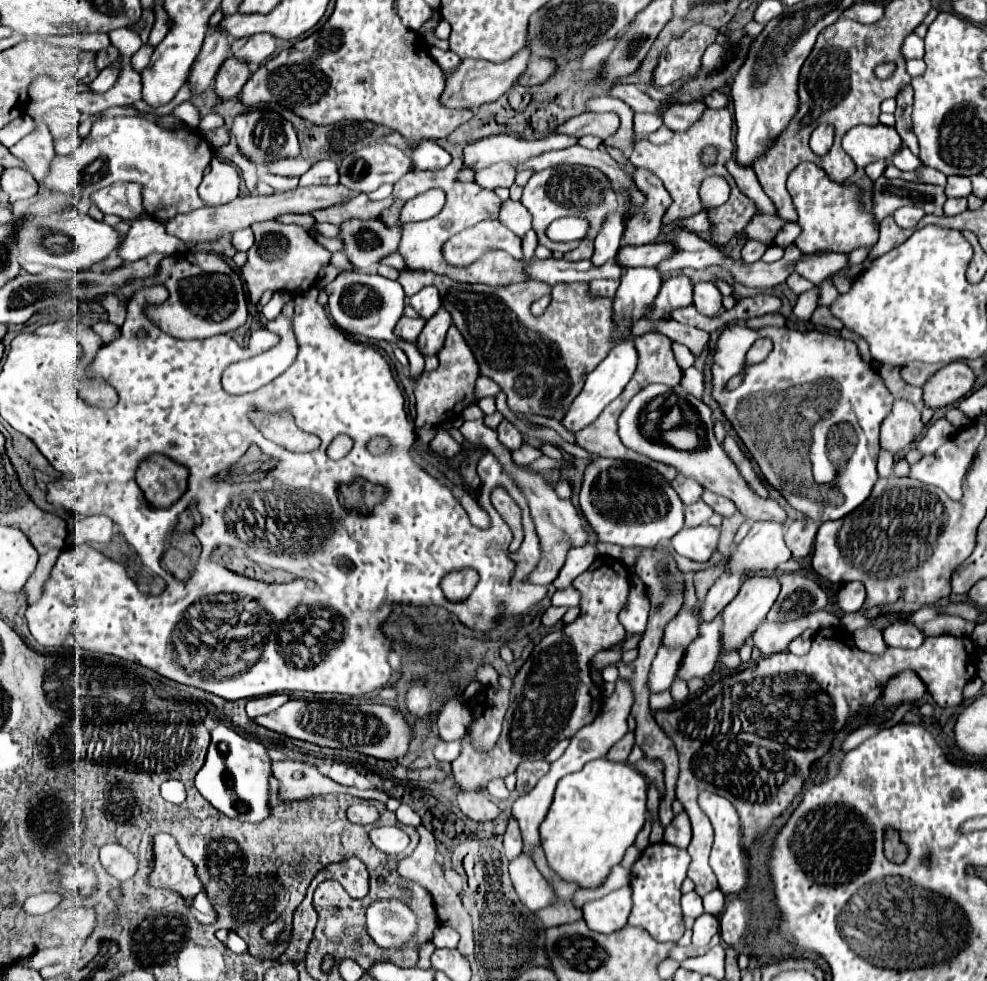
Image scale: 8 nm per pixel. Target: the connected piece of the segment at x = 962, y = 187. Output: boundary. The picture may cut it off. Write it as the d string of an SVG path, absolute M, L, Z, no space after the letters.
M947 176L945 194L953 196L953 198L969 196L971 194L971 180L967 176Z

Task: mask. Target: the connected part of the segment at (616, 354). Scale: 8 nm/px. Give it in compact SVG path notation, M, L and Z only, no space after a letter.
M629 340L629 342L623 342L623 344L613 346L613 350L607 354L607 358L587 376L583 390L579 392L579 396L573 400L573 404L569 406L569 410L565 412L565 416L561 418L561 424L569 432L579 432L585 426L589 426L591 422L595 422L597 416L603 412L603 408L609 402L613 402L623 392L623 388L631 380L635 368L637 368L637 350L635 350L633 342Z

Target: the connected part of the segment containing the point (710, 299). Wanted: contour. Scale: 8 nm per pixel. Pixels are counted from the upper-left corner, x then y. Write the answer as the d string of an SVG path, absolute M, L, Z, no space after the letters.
M699 282L693 286L693 304L697 312L705 316L715 316L721 308L721 292L713 282Z

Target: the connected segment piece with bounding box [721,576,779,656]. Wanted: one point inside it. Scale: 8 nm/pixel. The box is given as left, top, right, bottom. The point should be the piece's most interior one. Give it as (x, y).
(748, 609)

